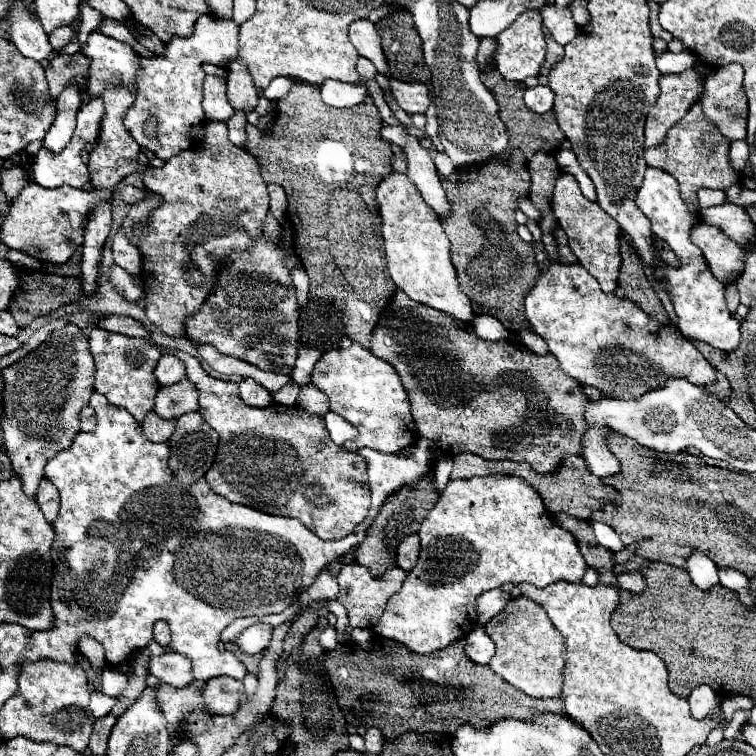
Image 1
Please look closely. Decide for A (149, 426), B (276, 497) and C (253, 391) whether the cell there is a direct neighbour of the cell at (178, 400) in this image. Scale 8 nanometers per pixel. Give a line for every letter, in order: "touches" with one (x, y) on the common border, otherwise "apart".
A: touches (160, 416)
B: touches (194, 389)
C: apart

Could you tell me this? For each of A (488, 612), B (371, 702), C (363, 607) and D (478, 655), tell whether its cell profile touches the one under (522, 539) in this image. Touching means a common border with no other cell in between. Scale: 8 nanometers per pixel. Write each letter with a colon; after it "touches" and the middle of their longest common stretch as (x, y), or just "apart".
A: touches (477, 599)
B: touches (412, 650)
C: touches (385, 606)
D: touches (471, 630)

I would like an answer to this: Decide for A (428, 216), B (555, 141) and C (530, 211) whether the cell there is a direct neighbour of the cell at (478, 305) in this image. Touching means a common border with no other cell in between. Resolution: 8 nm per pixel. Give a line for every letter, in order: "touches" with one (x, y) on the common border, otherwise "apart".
A: touches (454, 268)
B: touches (511, 156)
C: touches (521, 198)

